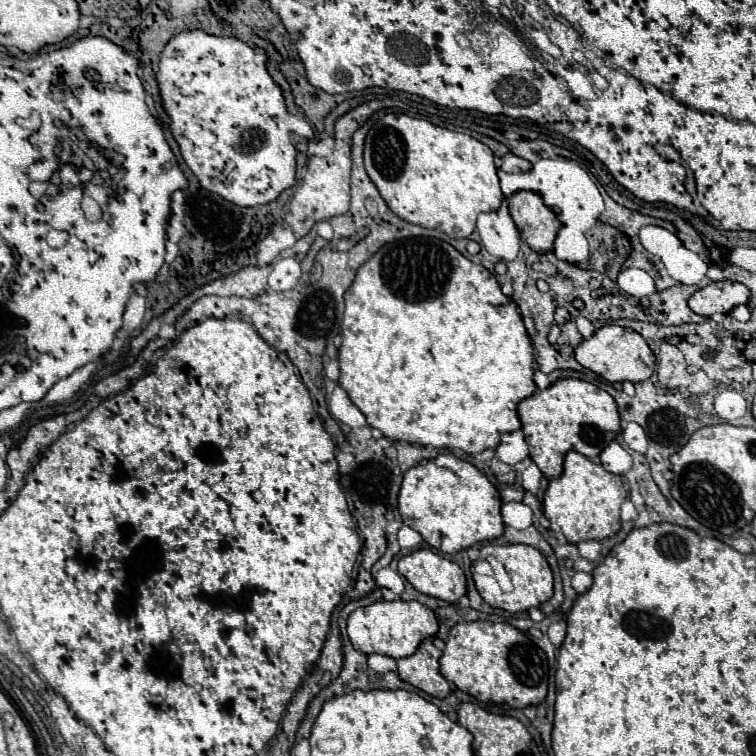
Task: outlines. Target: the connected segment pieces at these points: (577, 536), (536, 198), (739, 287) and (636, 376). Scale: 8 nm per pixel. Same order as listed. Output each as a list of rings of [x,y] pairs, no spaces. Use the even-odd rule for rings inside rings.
[[[571,450],[565,454],[563,474],[549,480],[543,496],[543,512],[549,518],[553,532],[561,532],[567,542],[579,544],[583,540],[603,540],[617,534],[621,528],[619,510],[625,500],[627,492],[621,476],[607,472],[601,464]]]
[[[515,192],[509,198],[509,214],[513,216],[517,228],[521,230],[521,238],[531,246],[531,250],[543,254],[553,248],[561,222],[543,204],[539,194]]]
[[[711,282],[705,288],[697,290],[689,298],[689,308],[695,314],[711,318],[713,314],[727,314],[731,308],[739,304],[747,304],[749,288],[739,282]]]
[[[607,324],[603,328],[599,328],[591,338],[583,340],[577,348],[575,348],[575,360],[593,370],[595,374],[603,376],[605,380],[613,382],[643,382],[647,378],[651,378],[651,374],[655,372],[655,356],[651,352],[651,348],[647,346],[647,340],[637,334],[635,330],[625,330],[619,328],[615,324]]]

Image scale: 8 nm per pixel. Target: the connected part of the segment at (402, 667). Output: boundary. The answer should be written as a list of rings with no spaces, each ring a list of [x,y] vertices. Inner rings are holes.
[[[425,640],[415,654],[397,660],[397,674],[415,688],[435,698],[445,698],[451,694],[451,686],[439,672],[439,658],[441,650],[437,650],[431,640]]]

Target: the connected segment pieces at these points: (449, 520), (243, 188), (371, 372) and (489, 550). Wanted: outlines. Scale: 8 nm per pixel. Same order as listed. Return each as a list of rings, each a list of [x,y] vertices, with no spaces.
[[[439,454],[427,464],[409,468],[403,476],[397,508],[405,526],[417,530],[429,546],[445,554],[495,540],[505,530],[497,488],[481,470],[453,454]]]
[[[187,30],[187,32],[181,32],[181,34],[177,34],[175,38],[171,38],[167,42],[167,46],[165,46],[163,54],[161,54],[159,70],[157,70],[157,82],[159,82],[161,102],[163,102],[165,112],[171,118],[171,132],[173,132],[173,138],[177,140],[177,144],[179,144],[179,150],[181,150],[181,156],[183,156],[185,164],[191,168],[191,172],[197,176],[199,184],[205,190],[215,192],[215,194],[223,196],[225,200],[229,200],[229,202],[233,202],[237,206],[261,206],[261,204],[267,204],[267,202],[275,200],[285,188],[289,188],[289,186],[295,184],[297,164],[295,164],[295,148],[291,144],[291,130],[289,130],[289,118],[291,118],[291,114],[285,108],[285,100],[283,100],[281,88],[267,74],[265,60],[267,60],[267,56],[265,56],[263,50],[247,46],[247,44],[239,42],[237,38],[221,38],[221,36],[205,34],[203,30]]]
[[[405,238],[385,244],[375,252],[359,270],[353,286],[345,292],[345,316],[341,322],[343,343],[339,348],[339,386],[347,390],[353,404],[365,414],[367,424],[383,432],[389,440],[401,440],[419,446],[435,448],[457,448],[467,454],[479,454],[487,448],[497,448],[501,436],[521,428],[517,418],[517,404],[535,392],[533,382],[533,344],[529,332],[525,330],[523,318],[517,304],[503,296],[495,276],[481,264],[473,264],[463,254],[459,254],[451,244],[433,238]]]
[[[487,544],[480,550],[480,558],[472,566],[472,577],[483,600],[493,608],[503,608],[507,612],[527,612],[529,608],[543,606],[553,596],[553,574],[545,556],[533,546],[517,546],[517,544]]]

